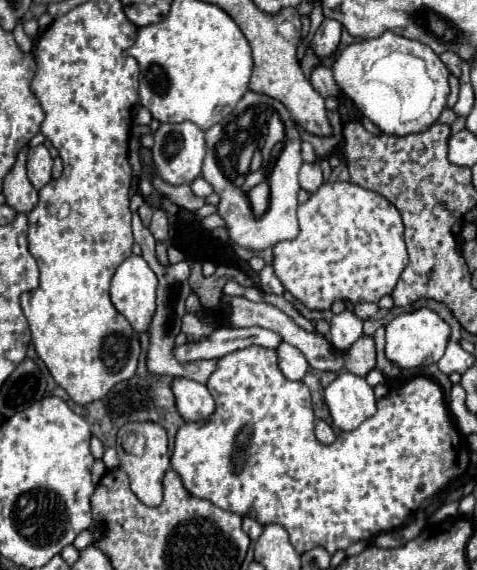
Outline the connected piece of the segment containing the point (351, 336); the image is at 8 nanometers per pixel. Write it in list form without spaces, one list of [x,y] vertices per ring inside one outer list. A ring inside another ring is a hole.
[[[343,310],[331,318],[329,338],[335,348],[347,350],[363,334],[363,320],[357,318],[351,310]]]

